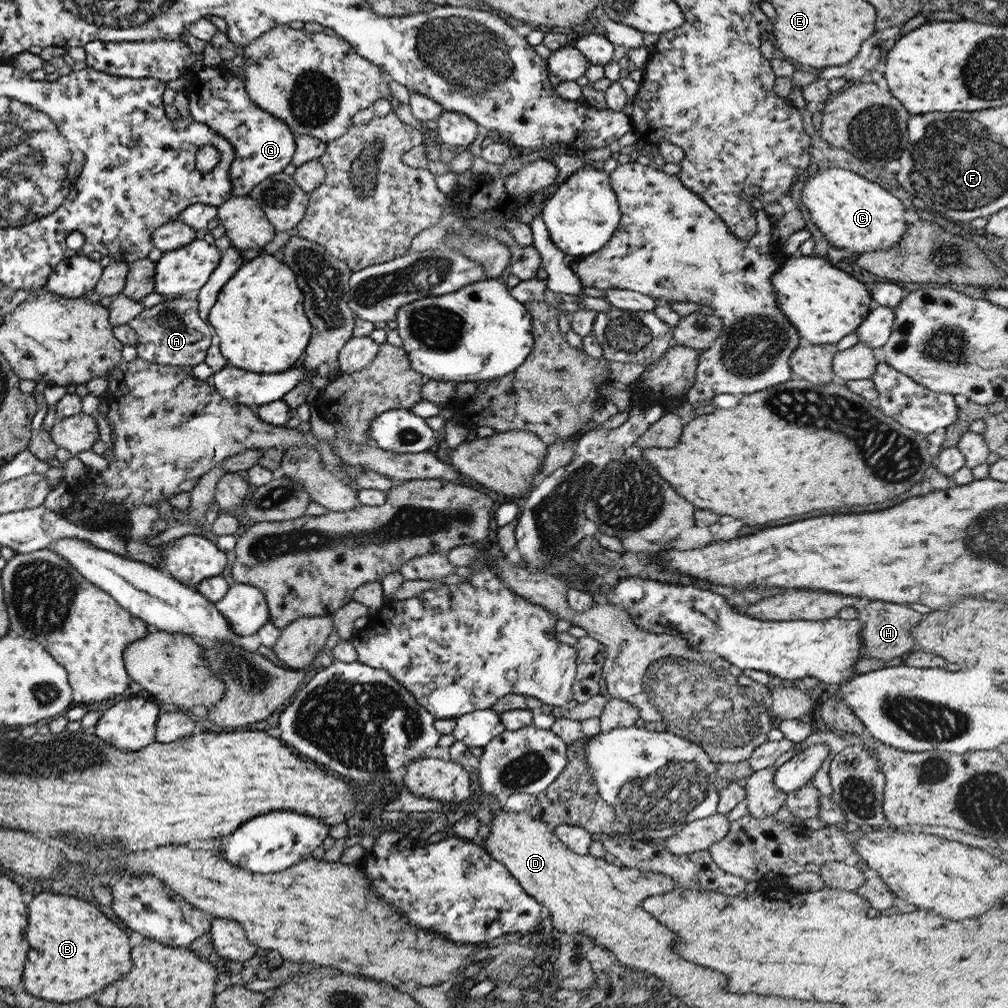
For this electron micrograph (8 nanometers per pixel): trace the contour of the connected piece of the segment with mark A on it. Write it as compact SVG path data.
M168 298L155 306L144 308L126 325L136 336L137 356L149 363L171 366L195 366L202 362L205 351L214 337L212 328L198 315L196 300Z

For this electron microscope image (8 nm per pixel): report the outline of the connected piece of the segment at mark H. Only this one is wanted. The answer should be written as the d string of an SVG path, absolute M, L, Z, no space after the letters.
M864 602L855 606L857 612L857 622L861 622L861 644L863 647L860 658L881 658L888 660L891 663L901 660L901 654L915 649L916 644L911 638L911 628L917 625L917 622L922 618L922 614L915 610L899 606L899 604L883 604L883 602Z

